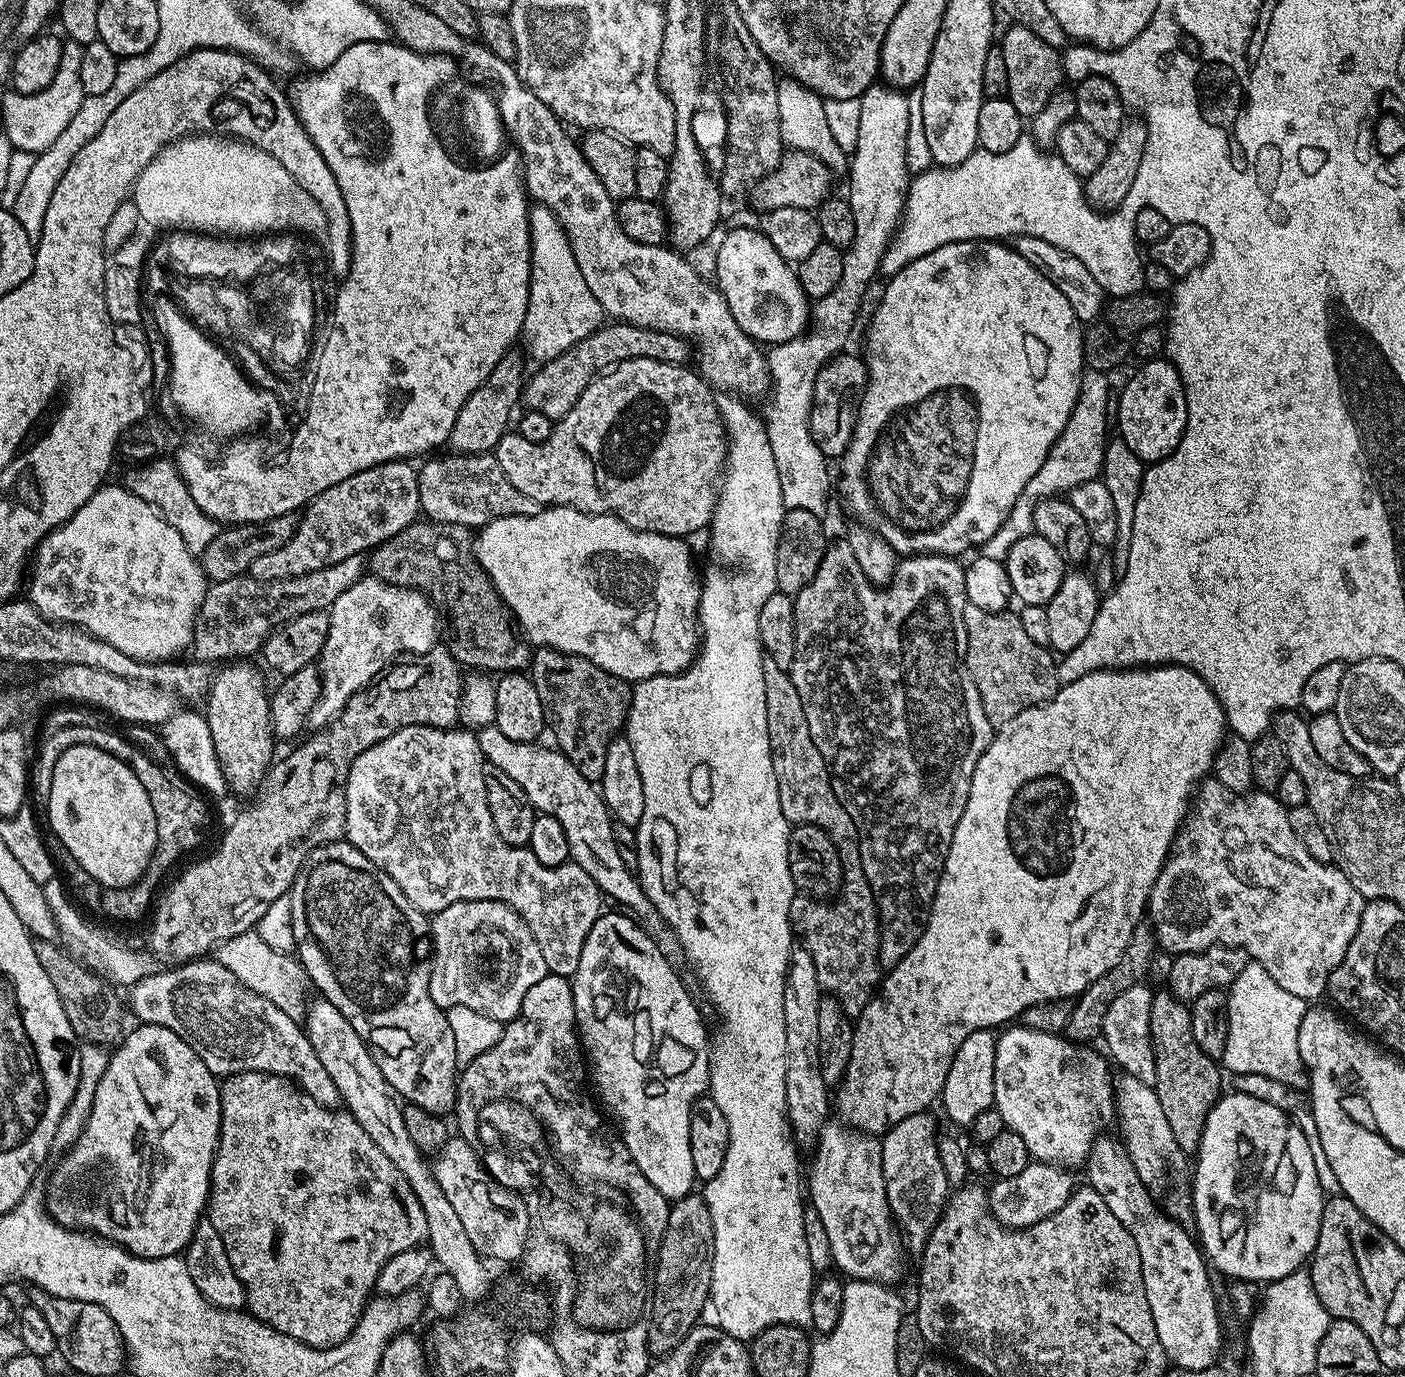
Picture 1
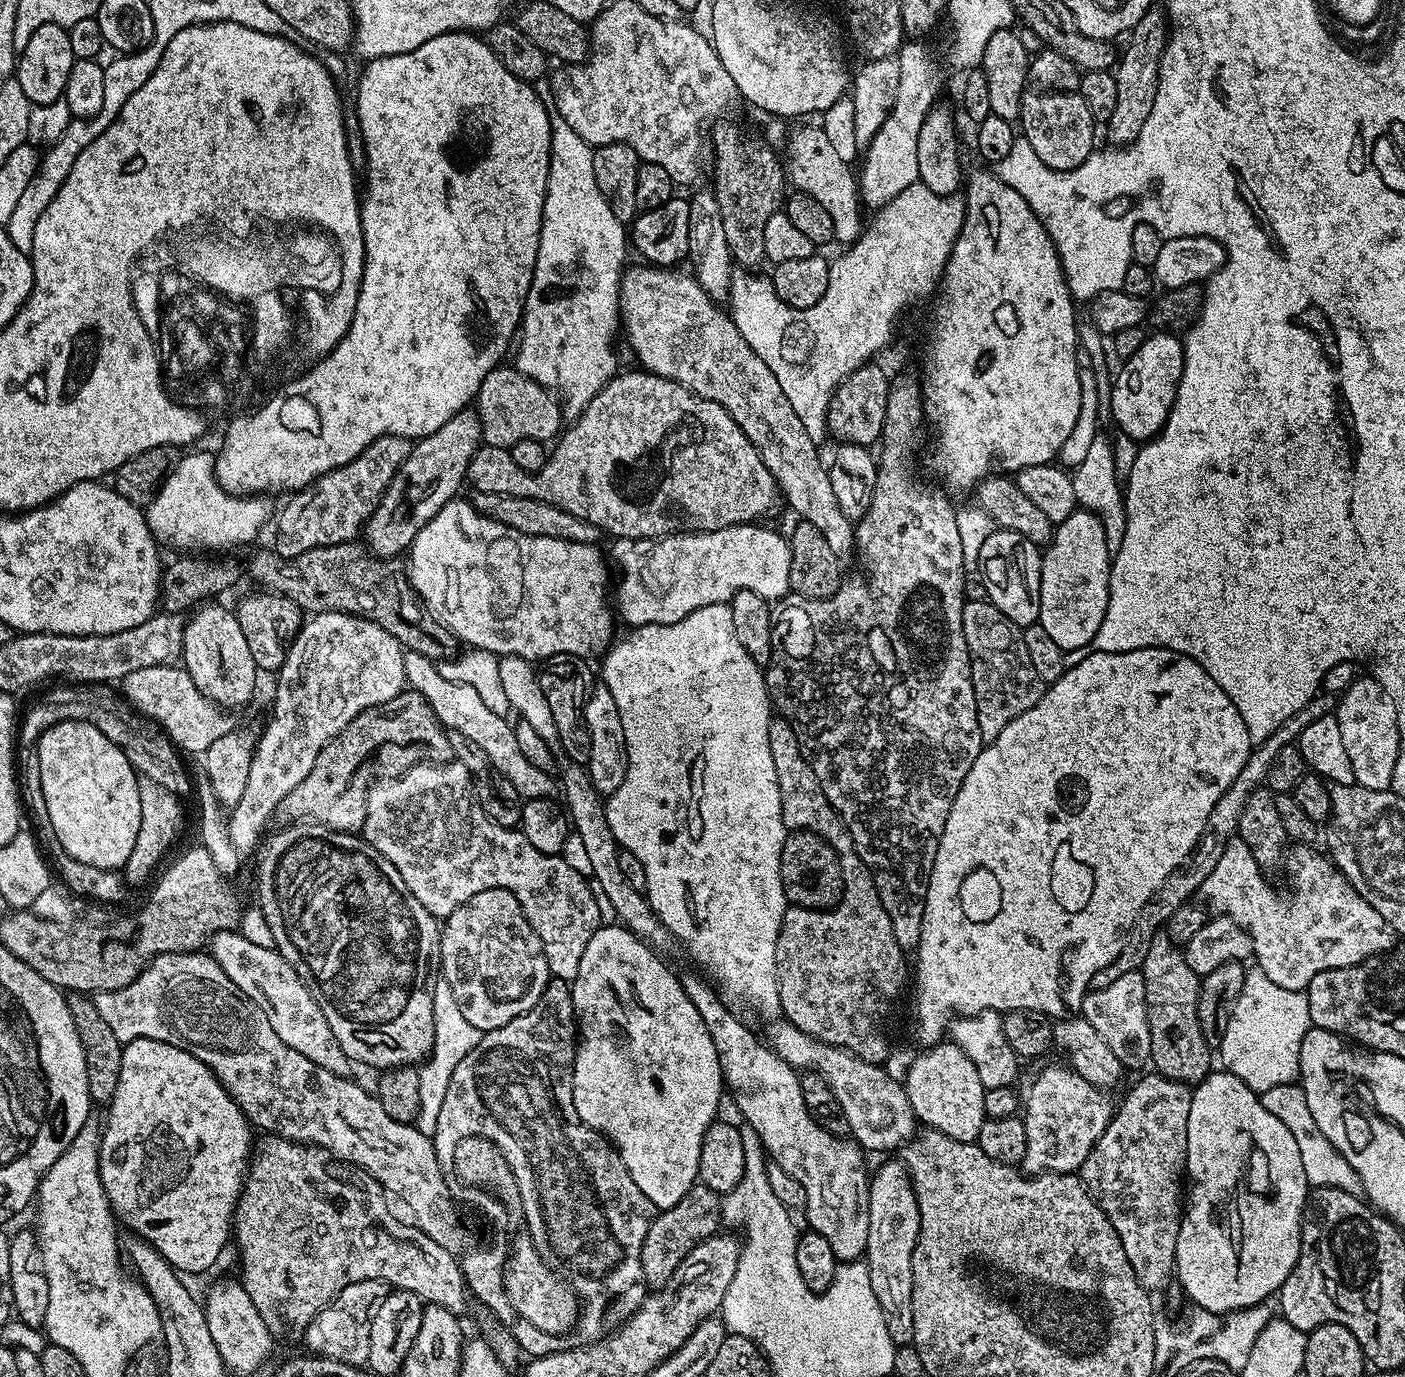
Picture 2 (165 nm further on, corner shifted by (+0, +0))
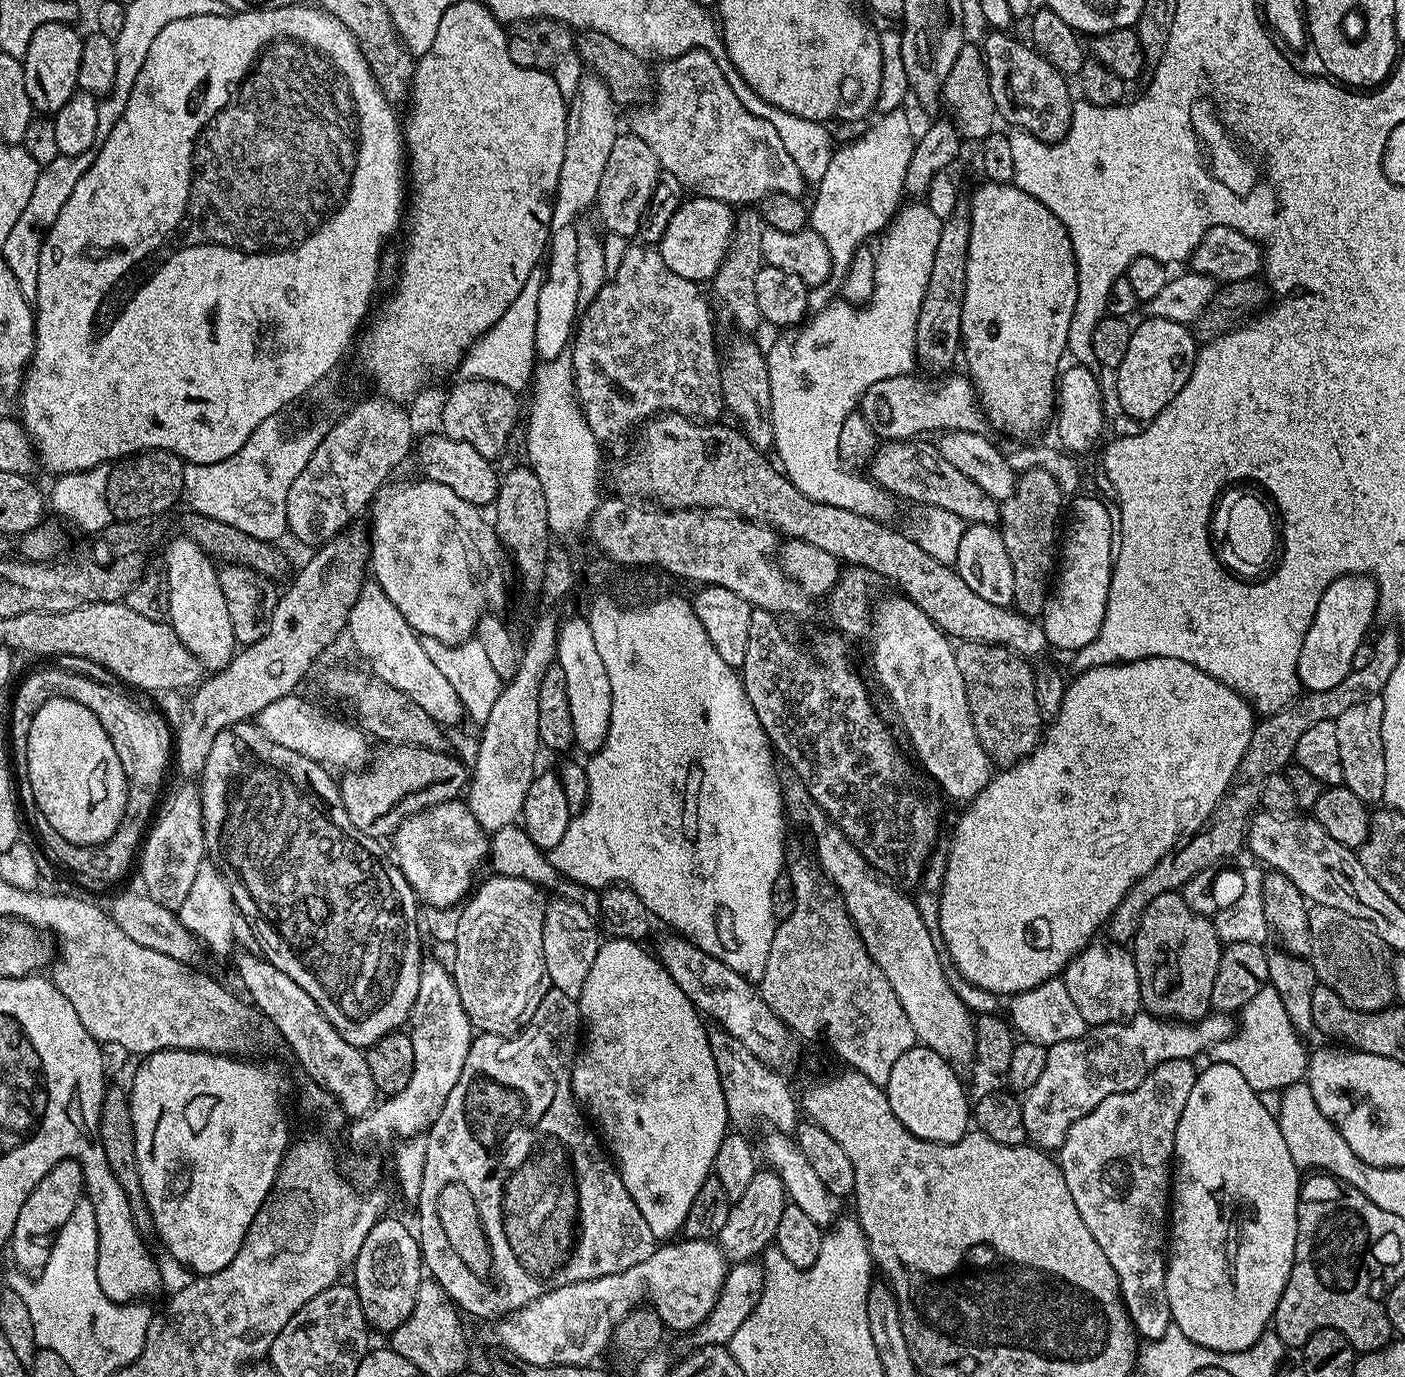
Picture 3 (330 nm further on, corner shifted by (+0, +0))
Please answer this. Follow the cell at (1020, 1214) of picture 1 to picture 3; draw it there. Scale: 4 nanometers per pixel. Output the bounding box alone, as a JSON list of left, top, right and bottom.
[1022,1014,1234,1150]

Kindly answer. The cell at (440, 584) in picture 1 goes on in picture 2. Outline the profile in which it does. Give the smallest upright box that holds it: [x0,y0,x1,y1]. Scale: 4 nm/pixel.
[246,542,458,658]

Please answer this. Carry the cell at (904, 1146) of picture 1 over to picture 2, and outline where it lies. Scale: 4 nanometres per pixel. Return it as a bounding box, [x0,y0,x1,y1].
[866,1159,920,1346]

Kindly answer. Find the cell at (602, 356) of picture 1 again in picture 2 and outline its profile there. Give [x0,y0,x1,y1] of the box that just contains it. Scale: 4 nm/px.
[474,366,562,449]

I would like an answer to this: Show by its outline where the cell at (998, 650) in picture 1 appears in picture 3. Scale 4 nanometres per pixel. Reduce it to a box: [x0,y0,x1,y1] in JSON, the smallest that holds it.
[956,640,1042,766]

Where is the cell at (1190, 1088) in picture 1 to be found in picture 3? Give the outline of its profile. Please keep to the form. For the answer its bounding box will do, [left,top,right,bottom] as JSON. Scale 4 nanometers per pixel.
[1130,892,1222,1022]

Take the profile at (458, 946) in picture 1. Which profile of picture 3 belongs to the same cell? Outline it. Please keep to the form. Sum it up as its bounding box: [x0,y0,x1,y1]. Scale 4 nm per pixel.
[450,876,550,1037]

